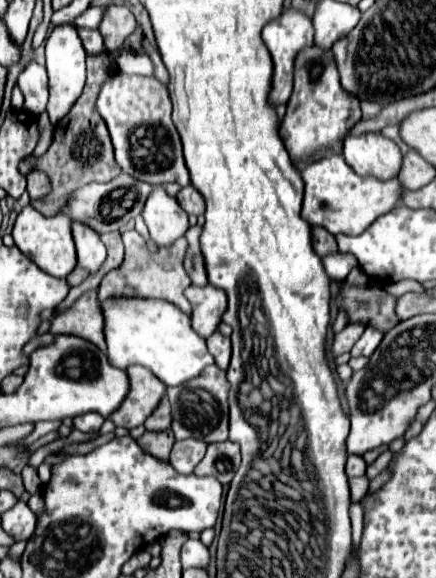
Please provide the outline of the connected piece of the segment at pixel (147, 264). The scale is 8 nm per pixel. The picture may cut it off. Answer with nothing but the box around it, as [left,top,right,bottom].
[99,229,191,315]

